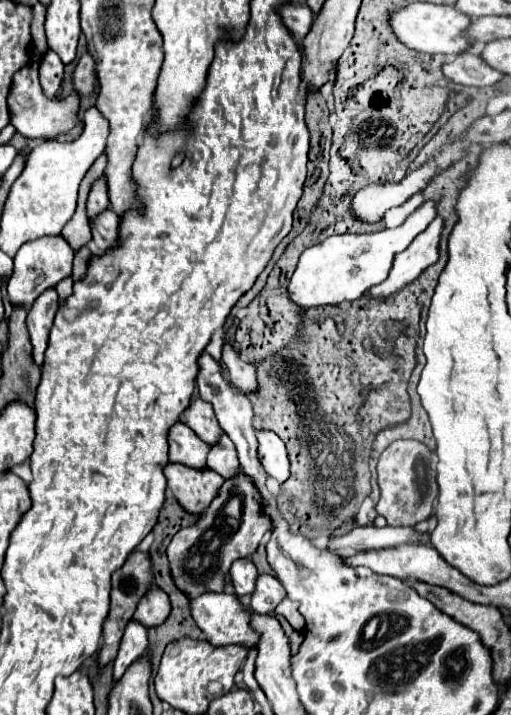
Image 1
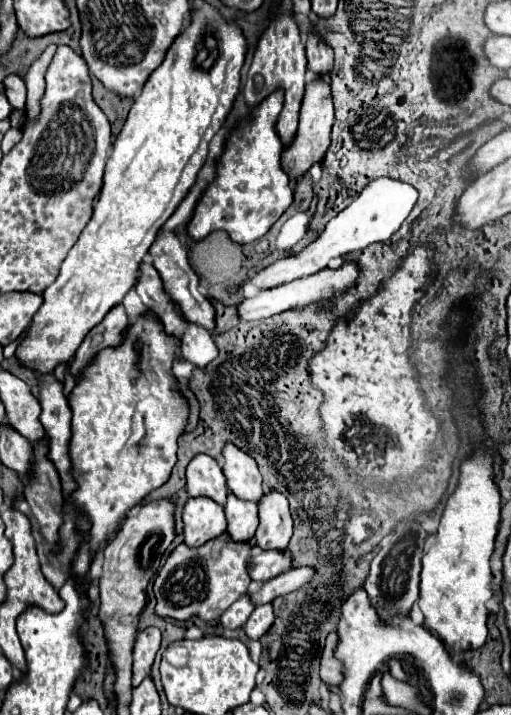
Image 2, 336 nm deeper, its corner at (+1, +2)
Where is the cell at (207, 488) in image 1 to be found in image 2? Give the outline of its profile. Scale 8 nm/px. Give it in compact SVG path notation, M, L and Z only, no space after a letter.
M206 496L186 500L182 510L182 522L184 542L188 546L200 546L212 536L220 536L220 532L226 530L224 508Z

